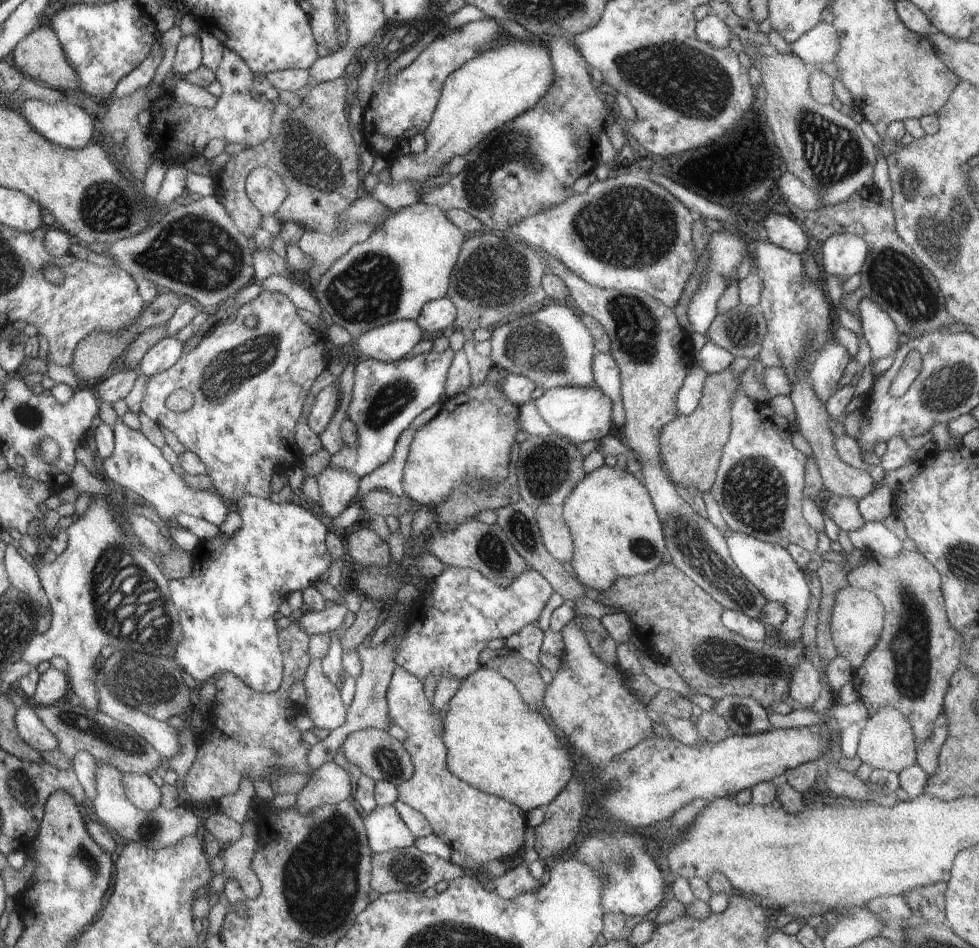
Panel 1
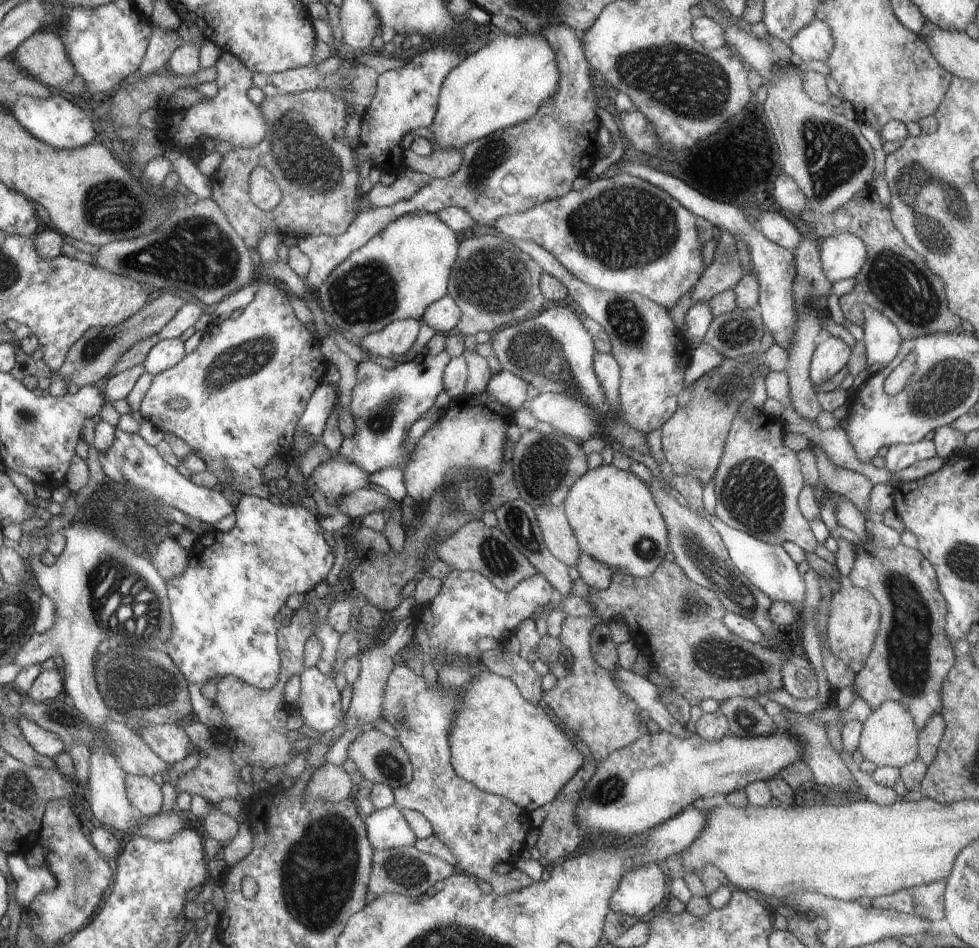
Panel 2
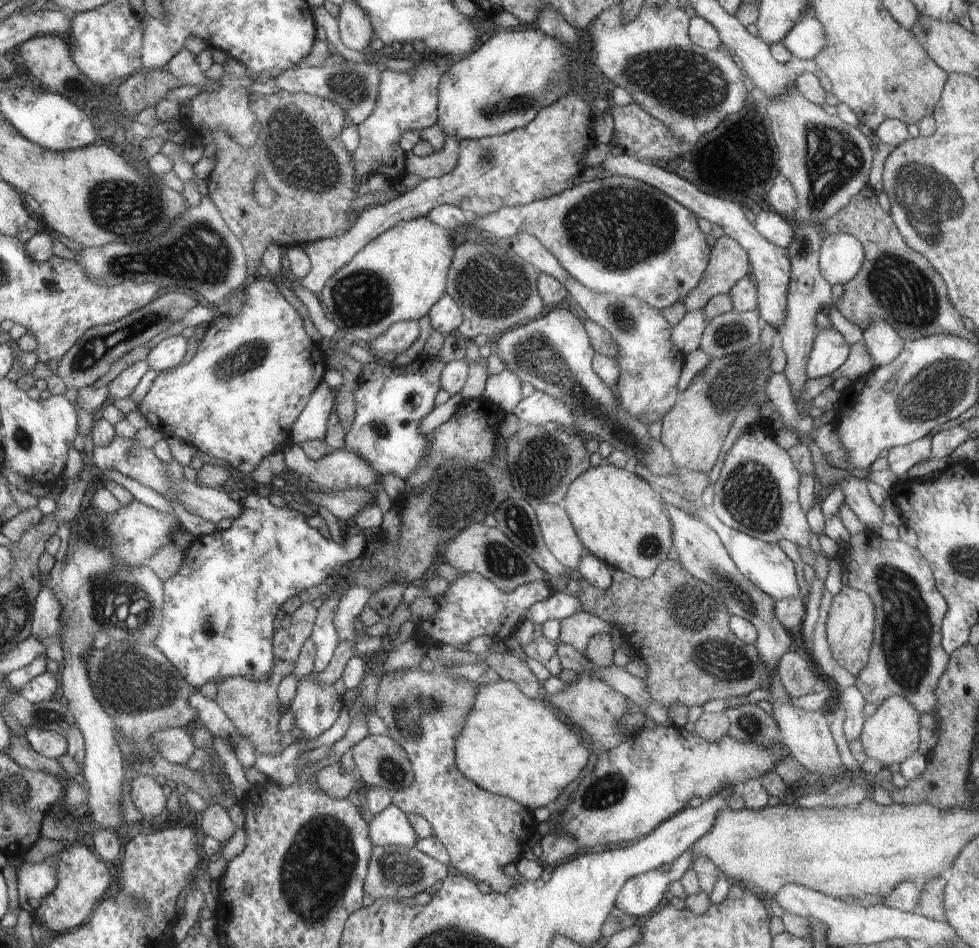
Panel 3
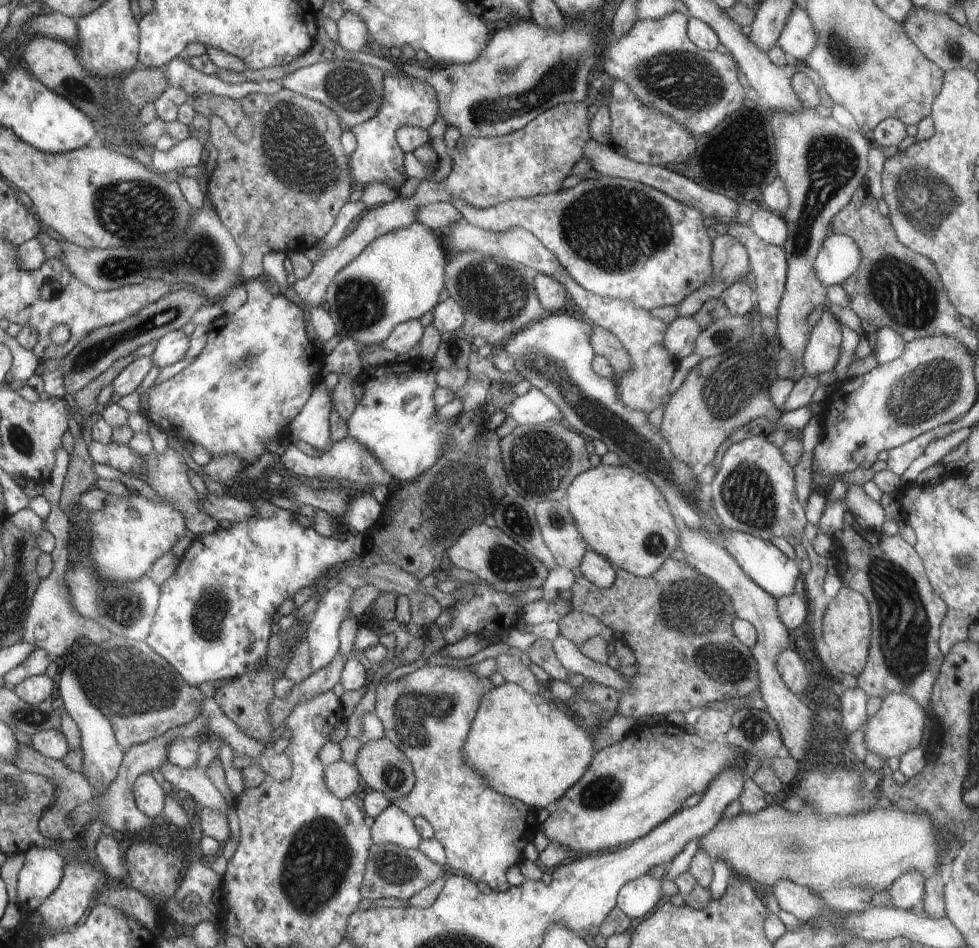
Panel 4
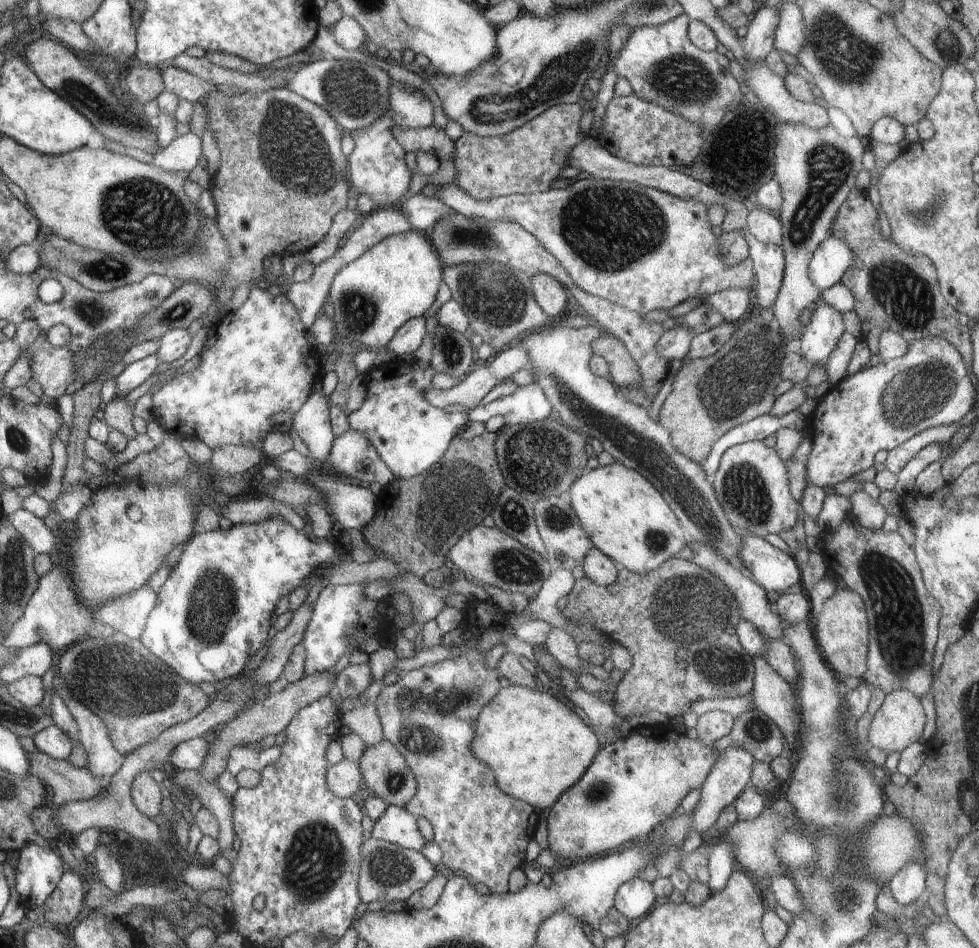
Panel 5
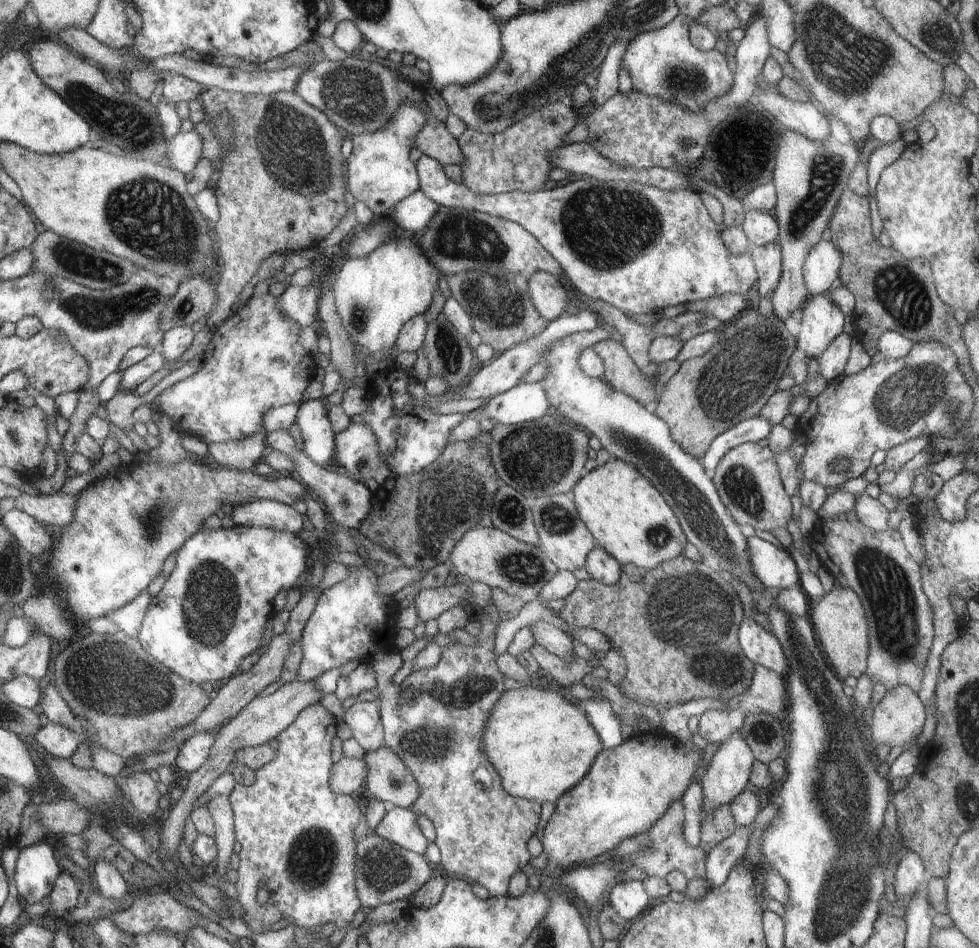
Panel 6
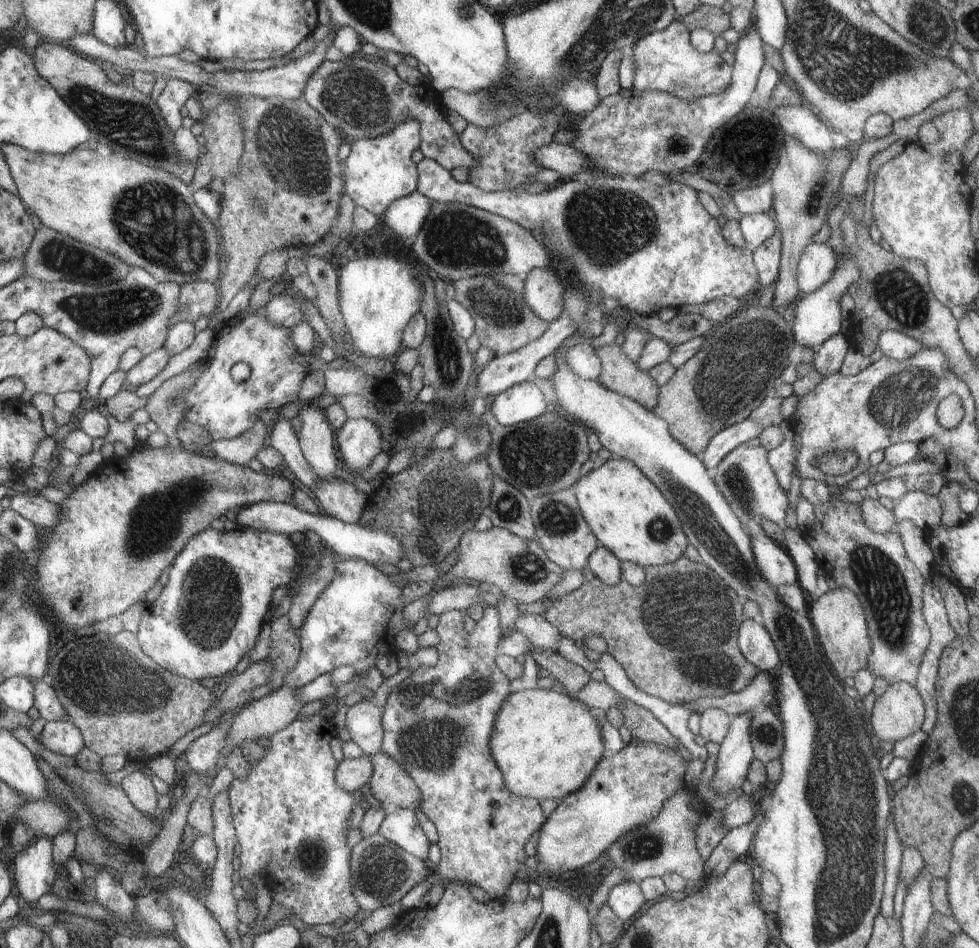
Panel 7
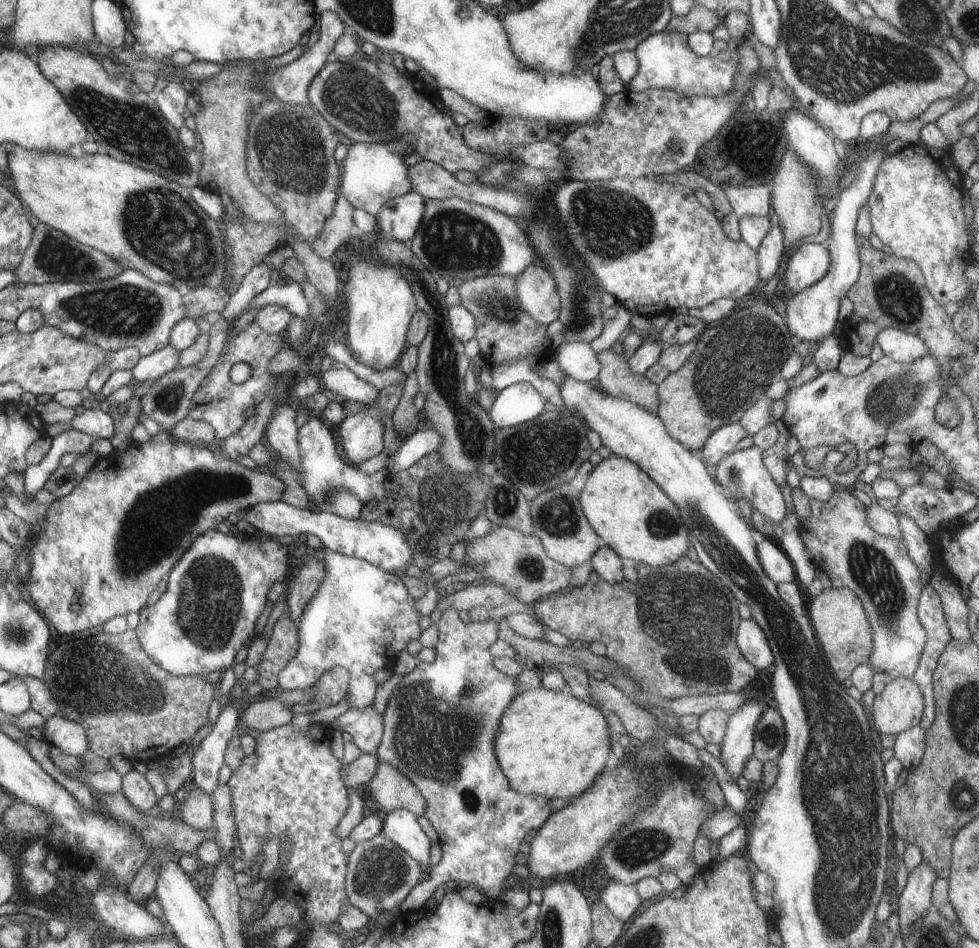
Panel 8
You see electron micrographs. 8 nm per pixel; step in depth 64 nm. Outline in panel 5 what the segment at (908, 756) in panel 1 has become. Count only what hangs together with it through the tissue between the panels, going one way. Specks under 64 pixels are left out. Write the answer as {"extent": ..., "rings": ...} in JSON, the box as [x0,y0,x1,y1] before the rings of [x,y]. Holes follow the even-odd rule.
{"extent":[868,689,927,754],"rings":[[[904,689],[895,690],[885,695],[885,699],[875,712],[868,732],[868,746],[876,746],[890,754],[902,751],[919,742],[927,724],[927,713],[919,697]]]}

